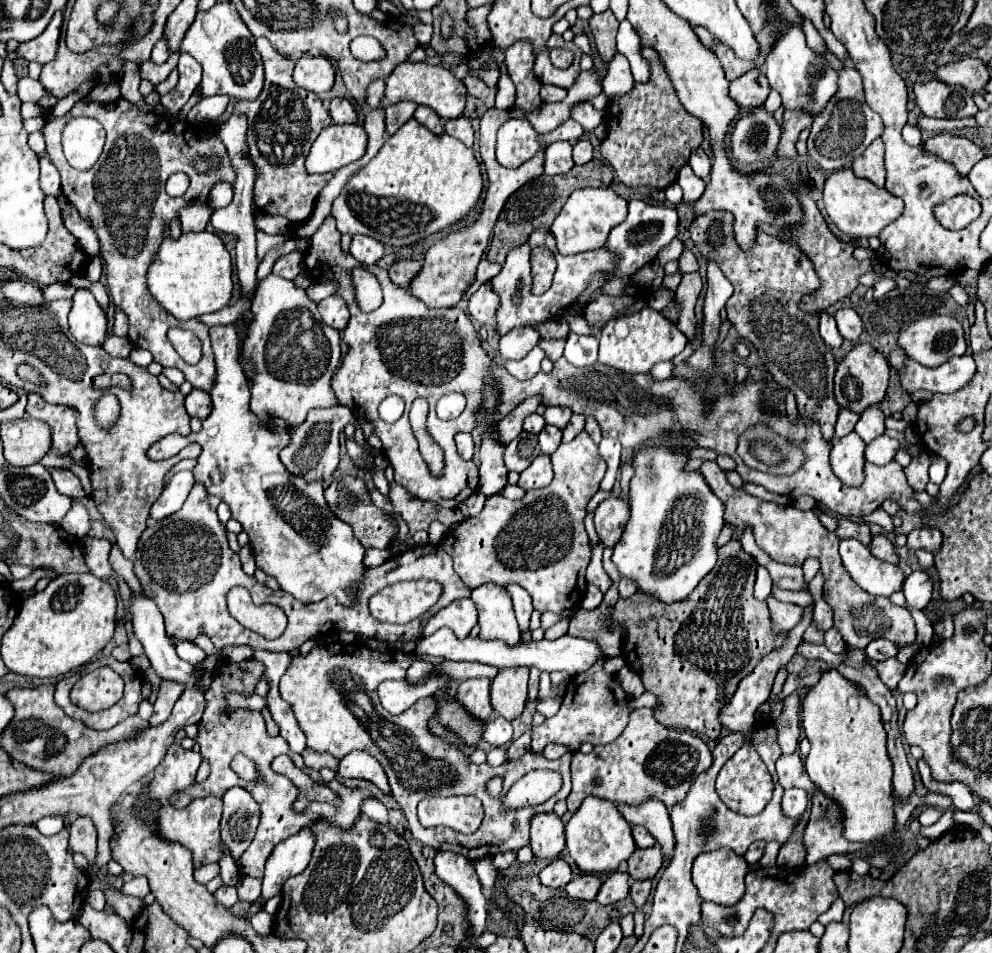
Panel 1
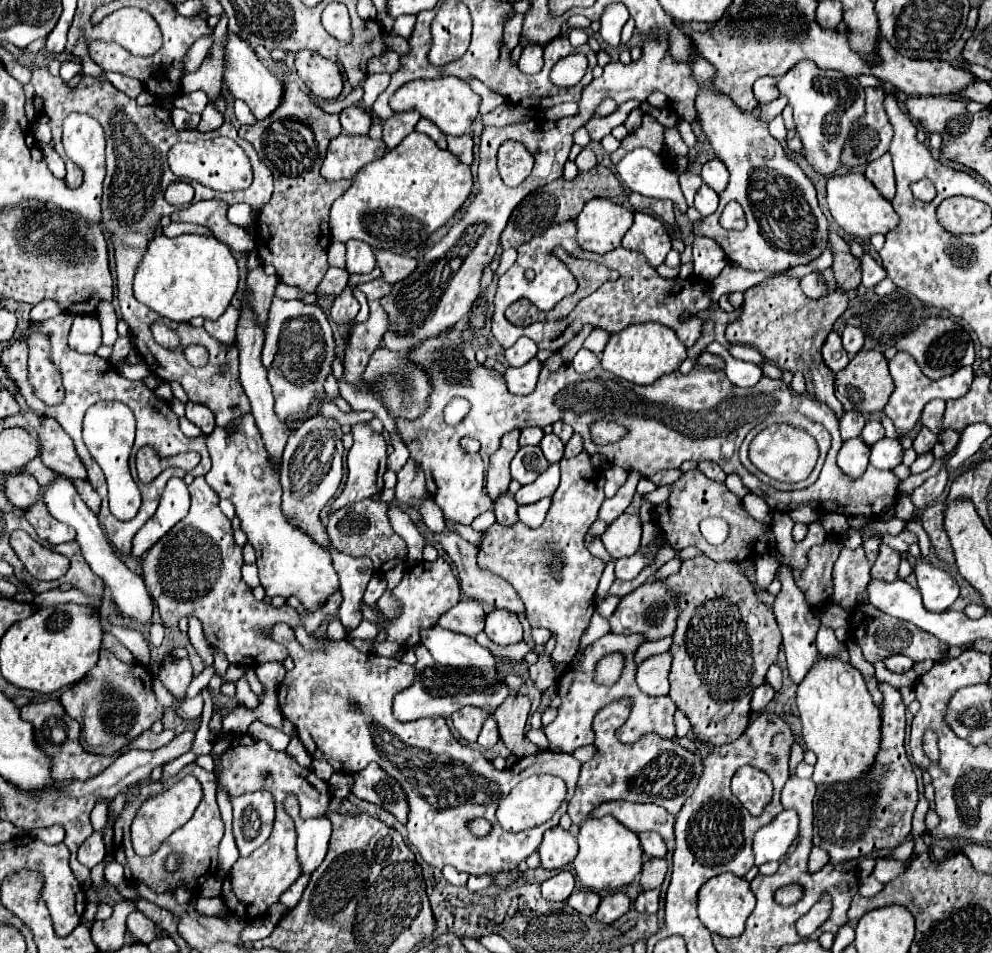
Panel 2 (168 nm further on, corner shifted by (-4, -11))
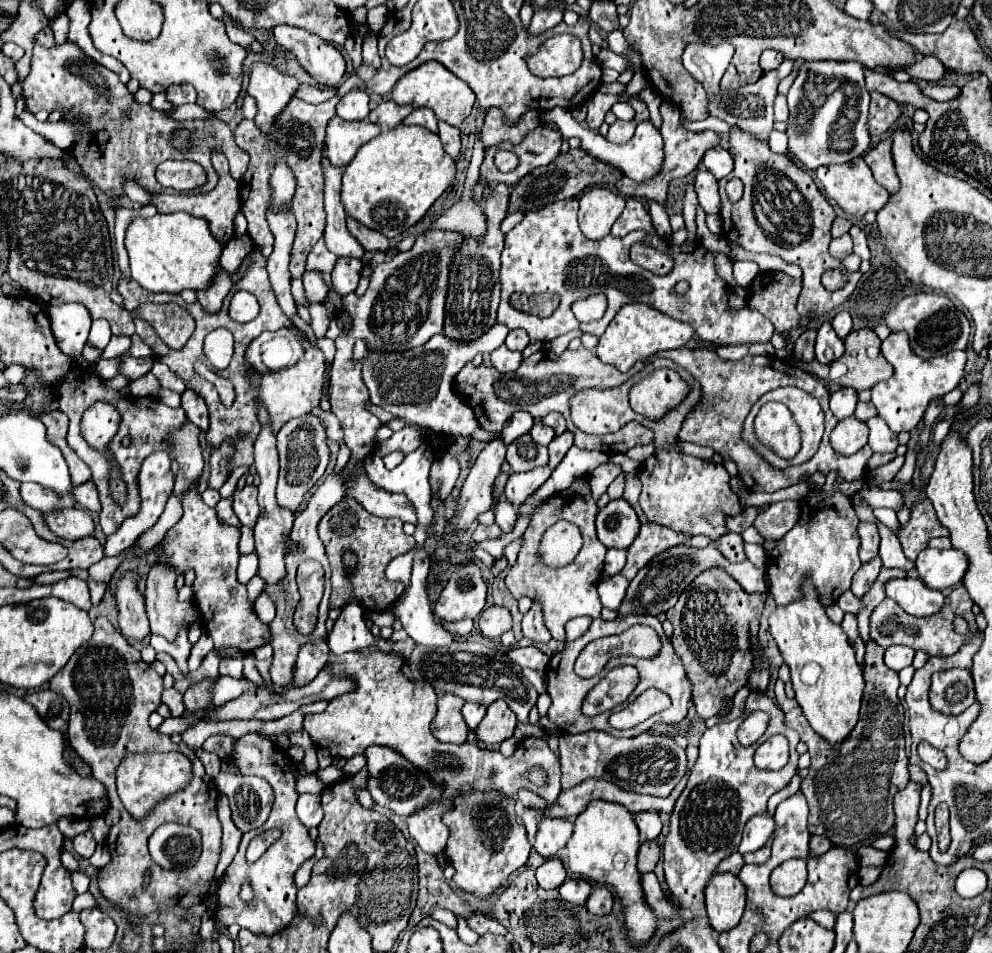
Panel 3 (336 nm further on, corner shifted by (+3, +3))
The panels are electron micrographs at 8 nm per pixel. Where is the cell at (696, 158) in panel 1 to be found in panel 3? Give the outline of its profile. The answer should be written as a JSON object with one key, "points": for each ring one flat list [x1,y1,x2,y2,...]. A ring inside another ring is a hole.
{"points":[[723,147,711,149,709,153,705,153,703,157,703,165,717,177,723,179,733,171,733,157,729,155,729,151,725,151]]}

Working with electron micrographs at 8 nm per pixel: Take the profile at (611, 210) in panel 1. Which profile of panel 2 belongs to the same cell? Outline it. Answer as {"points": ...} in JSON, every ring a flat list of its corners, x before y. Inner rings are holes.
{"points":[[592,199,574,221,578,247,592,253,608,253,620,247,622,237,632,227,632,211,610,199]]}

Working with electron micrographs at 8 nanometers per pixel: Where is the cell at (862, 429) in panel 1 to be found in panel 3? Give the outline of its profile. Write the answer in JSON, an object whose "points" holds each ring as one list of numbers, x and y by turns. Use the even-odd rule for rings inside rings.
{"points":[[859,401,859,403,857,403,857,409,855,409,855,417,857,417,857,419,867,421,867,419,871,419,871,417,875,417,875,415,877,415,877,411,875,411,873,403,869,403,869,401]]}

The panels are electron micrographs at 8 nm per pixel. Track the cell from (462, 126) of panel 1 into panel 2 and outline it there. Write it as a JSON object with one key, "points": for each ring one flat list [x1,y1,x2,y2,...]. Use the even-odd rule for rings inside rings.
{"points":[[448,135,446,141,448,141,448,149,452,153,456,153,456,157,462,163,466,163,466,165,472,163,472,137,470,135,460,135,460,137]]}

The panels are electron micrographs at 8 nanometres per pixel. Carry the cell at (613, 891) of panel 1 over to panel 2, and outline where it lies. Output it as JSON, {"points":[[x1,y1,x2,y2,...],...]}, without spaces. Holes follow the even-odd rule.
{"points":[[618,891,618,893,612,893,612,895,606,895,596,911,596,919,600,923,612,923,616,921,618,917,622,917,626,911,630,909,630,899,626,893]]}

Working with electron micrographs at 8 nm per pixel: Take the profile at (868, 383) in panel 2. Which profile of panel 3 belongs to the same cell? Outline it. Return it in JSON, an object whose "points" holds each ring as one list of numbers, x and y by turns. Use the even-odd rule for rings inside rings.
{"points":[[871,329,851,331,845,337,845,353,841,357,841,363,847,365,847,373,837,379,837,385,863,391,889,379,893,375,893,367,887,359,881,353,877,357,867,355,867,347,879,347,879,343,879,337]]}

